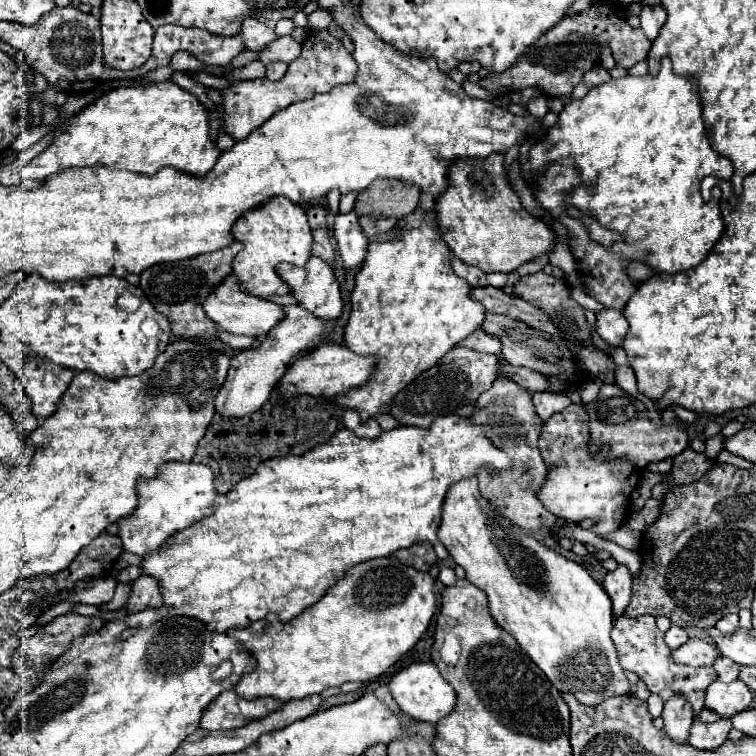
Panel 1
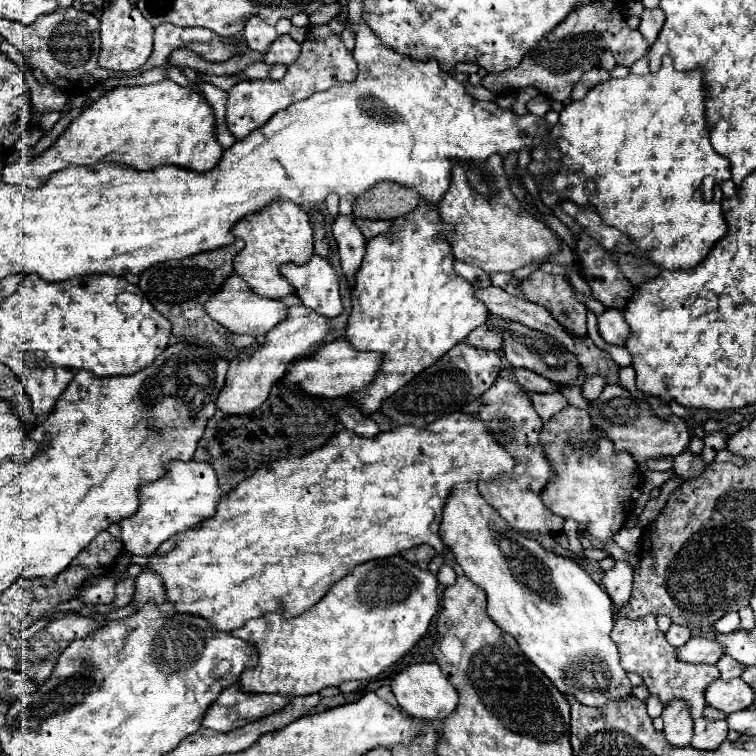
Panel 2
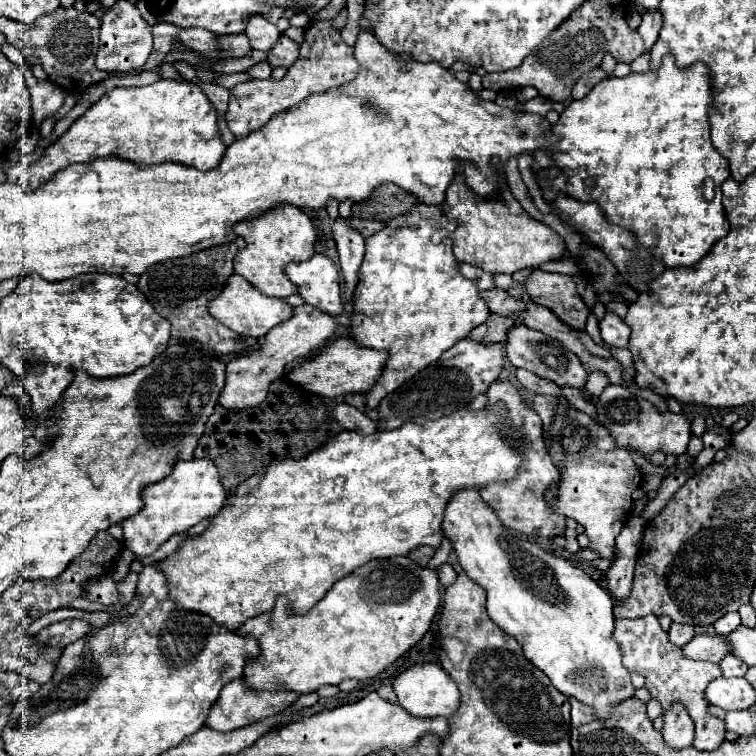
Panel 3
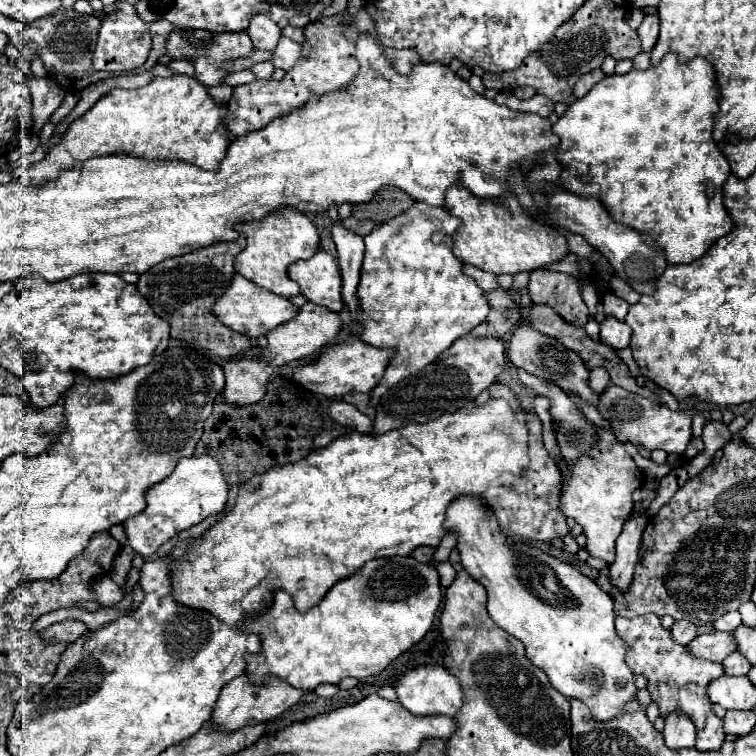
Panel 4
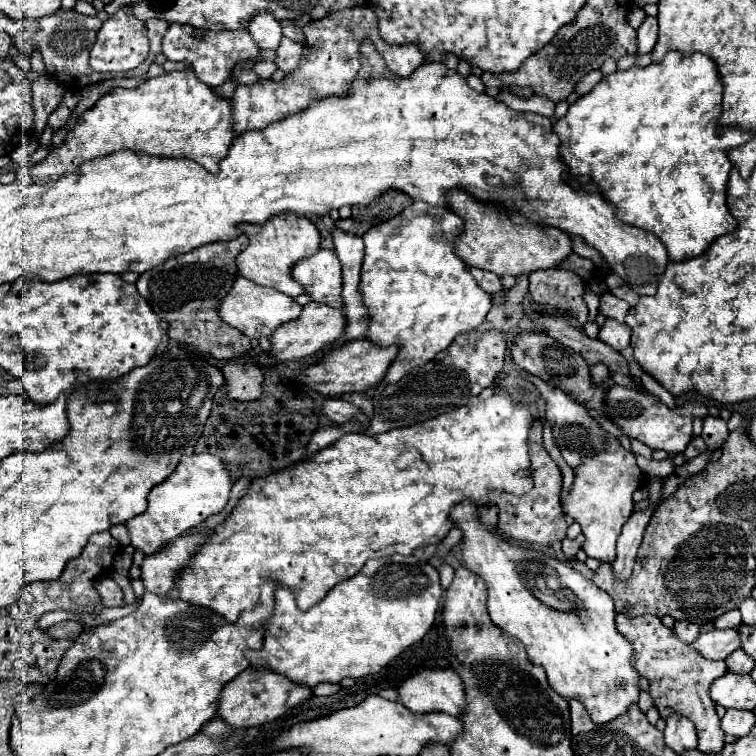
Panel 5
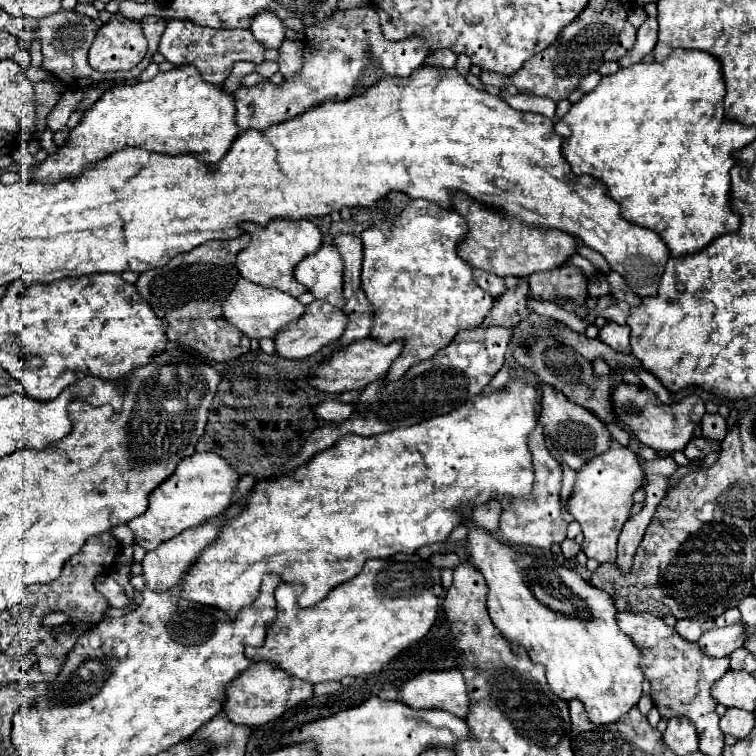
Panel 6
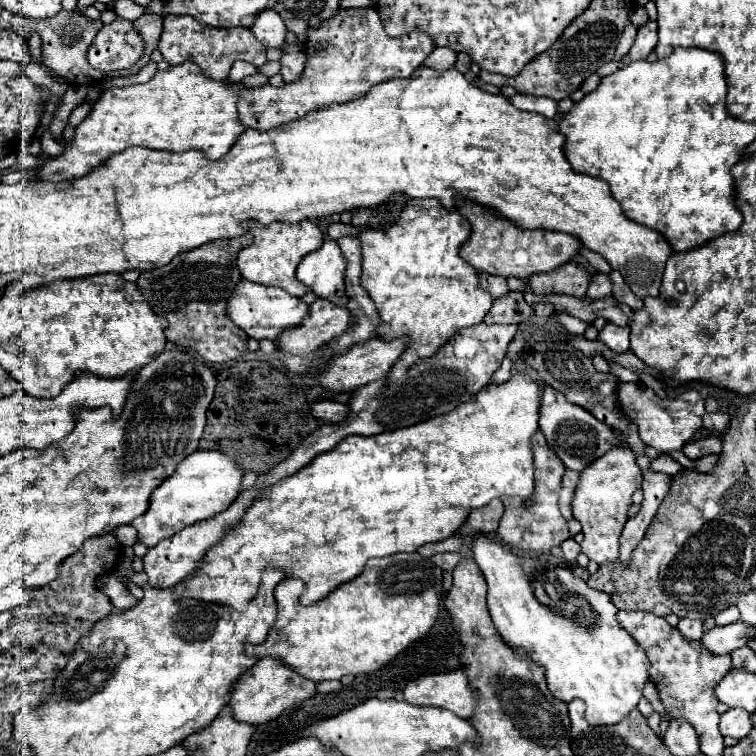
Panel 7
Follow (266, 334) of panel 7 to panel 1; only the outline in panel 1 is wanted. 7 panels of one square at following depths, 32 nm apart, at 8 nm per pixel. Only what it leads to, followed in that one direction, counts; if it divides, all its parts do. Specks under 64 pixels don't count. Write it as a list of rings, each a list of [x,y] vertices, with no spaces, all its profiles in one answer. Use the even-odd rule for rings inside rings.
[[[234,274],[226,276],[224,284],[220,284],[220,288],[216,288],[216,292],[212,292],[212,296],[208,296],[208,300],[204,302],[204,312],[226,332],[246,334],[246,336],[268,334],[268,330],[272,330],[284,318],[284,306],[244,292]]]

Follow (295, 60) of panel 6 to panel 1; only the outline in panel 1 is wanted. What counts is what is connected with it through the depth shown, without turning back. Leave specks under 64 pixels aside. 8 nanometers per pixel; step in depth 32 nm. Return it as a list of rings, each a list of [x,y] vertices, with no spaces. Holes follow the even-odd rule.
[[[282,36],[276,38],[264,52],[260,52],[260,62],[270,64],[270,62],[286,62],[290,64],[300,56],[300,44],[292,36]]]

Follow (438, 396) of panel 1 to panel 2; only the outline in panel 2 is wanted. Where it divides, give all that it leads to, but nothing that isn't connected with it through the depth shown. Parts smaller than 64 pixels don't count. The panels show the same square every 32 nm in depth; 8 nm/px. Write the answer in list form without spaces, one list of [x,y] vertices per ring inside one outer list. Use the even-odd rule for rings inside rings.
[[[460,342],[454,348],[450,348],[436,364],[432,364],[432,368],[426,368],[416,378],[412,378],[404,388],[386,398],[382,402],[380,412],[386,418],[390,418],[392,428],[398,428],[402,424],[426,426],[444,414],[460,410],[474,398],[484,394],[498,378],[500,368],[502,368],[500,350],[482,350],[466,342]]]

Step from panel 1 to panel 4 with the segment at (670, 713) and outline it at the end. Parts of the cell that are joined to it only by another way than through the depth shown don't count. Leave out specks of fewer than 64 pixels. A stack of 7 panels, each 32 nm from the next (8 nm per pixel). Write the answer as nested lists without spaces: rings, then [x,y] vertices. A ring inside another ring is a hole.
[[[672,712],[666,718],[664,726],[664,742],[672,750],[682,750],[682,748],[694,748],[696,744],[696,728],[688,716],[682,712]]]

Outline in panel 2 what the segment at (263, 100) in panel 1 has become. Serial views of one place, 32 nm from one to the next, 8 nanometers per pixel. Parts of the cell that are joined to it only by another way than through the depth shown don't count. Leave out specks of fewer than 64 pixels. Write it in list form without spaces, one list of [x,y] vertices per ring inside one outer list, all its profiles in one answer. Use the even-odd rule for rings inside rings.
[[[320,24],[308,30],[306,40],[302,42],[302,52],[294,64],[288,66],[288,72],[282,80],[242,80],[228,90],[228,110],[226,124],[234,138],[244,138],[256,128],[264,126],[276,112],[300,102],[314,92],[324,92],[336,84],[352,82],[358,74],[358,64],[352,52],[344,46],[342,38],[330,30],[328,24]]]

